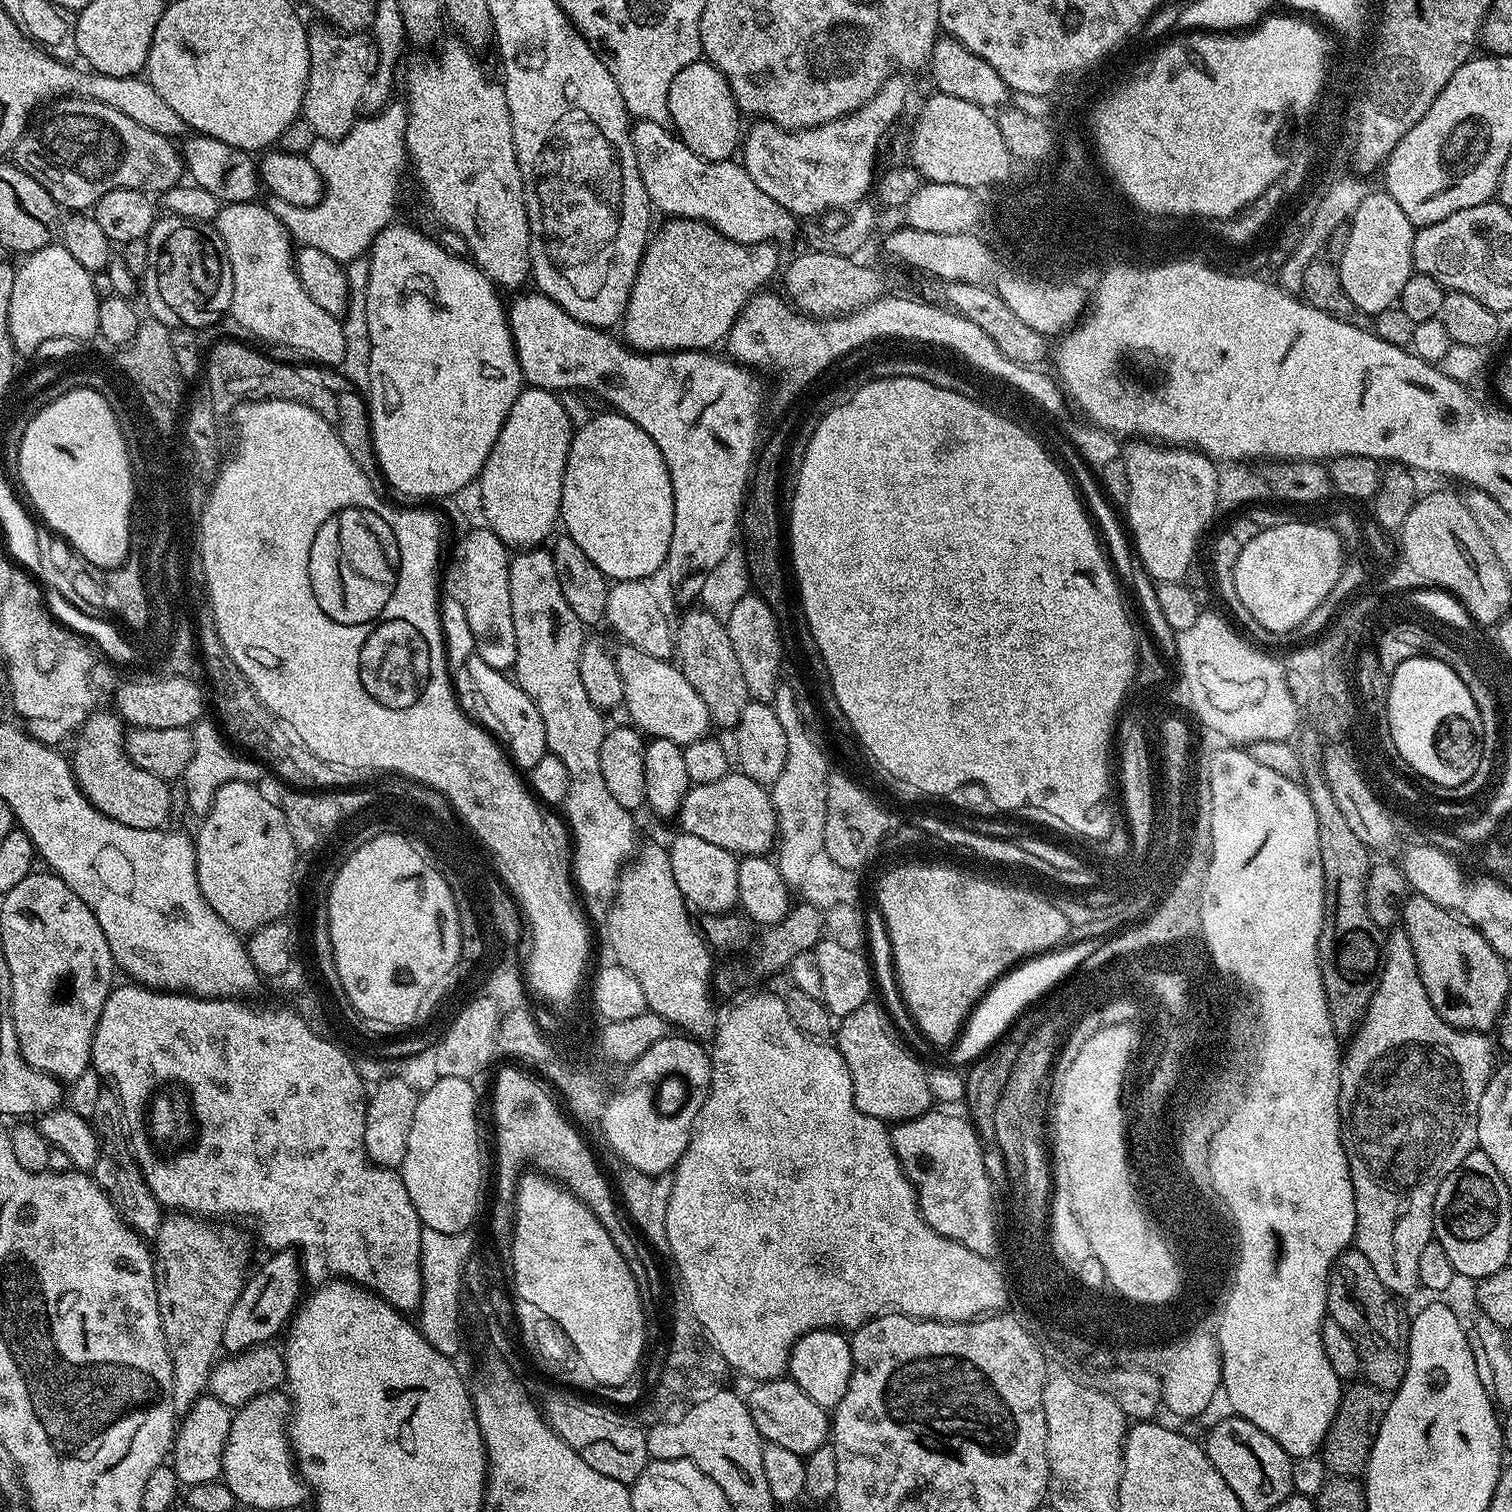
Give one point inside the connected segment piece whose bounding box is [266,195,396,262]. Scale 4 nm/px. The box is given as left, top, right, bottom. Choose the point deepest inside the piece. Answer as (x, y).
(343, 231)

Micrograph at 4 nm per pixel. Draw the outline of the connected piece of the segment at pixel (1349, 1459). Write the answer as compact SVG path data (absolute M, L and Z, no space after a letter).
M1356 1382L1343 1389L1334 1422L1330 1422L1330 1430L1322 1445L1322 1459L1332 1476L1356 1478L1367 1469L1382 1418L1388 1409L1388 1401L1385 1389L1375 1388L1367 1382Z

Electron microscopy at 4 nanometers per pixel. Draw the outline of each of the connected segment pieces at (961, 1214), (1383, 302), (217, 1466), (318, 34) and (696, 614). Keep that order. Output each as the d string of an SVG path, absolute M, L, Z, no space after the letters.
M929 1110L913 1120L899 1121L891 1129L892 1148L920 1201L920 1212L924 1220L941 1232L947 1240L959 1240L962 1246L982 1255L992 1248L992 1224L989 1220L989 1201L992 1198L992 1182L983 1165L982 1140L976 1137L971 1123L963 1115L947 1116L944 1110Z
M1387 190L1369 191L1348 224L1350 238L1346 254L1338 261L1342 287L1360 311L1377 314L1393 307L1402 294L1402 286L1414 275L1412 247L1416 233L1402 206Z
M210 1394L200 1396L194 1406L190 1406L190 1410L183 1413L170 1453L170 1463L181 1485L221 1479L222 1454L226 1450L226 1438L230 1434L233 1415L233 1409L218 1402L218 1398Z
M316 22L308 28L308 81L304 87L302 120L322 139L341 139L361 115L360 92L369 84L364 77L368 50L356 39L360 38L345 34L327 22Z
M702 606L695 607L681 618L680 625L675 625L674 656L686 682L690 682L690 686L698 690L698 698L706 702L706 710L710 710L713 725L717 729L732 730L735 729L738 718L742 718L742 710L746 710L750 703L746 681L738 667L734 646L730 646L725 621L716 619Z

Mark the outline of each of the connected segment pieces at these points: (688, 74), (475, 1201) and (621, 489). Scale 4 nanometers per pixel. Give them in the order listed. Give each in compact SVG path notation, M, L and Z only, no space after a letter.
M701 58L678 70L674 82L670 82L668 109L676 136L698 158L722 162L732 160L737 155L742 144L742 113L726 78L707 59Z
M442 1076L433 1081L416 1102L402 1175L421 1225L457 1235L475 1225L480 1204L482 1208L478 1134L472 1132L473 1087L462 1078Z
M607 411L572 433L558 520L609 581L647 581L668 559L670 534L674 534L674 490L650 434L619 412Z

